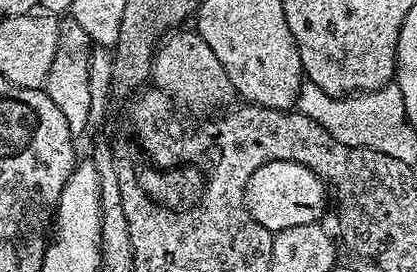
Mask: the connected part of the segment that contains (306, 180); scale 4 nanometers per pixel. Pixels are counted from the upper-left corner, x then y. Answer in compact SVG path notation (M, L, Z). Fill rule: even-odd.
M295 161L264 163L260 171L252 171L246 188L246 206L260 227L279 233L288 227L313 225L321 222L322 212L328 205L328 186L308 167Z

